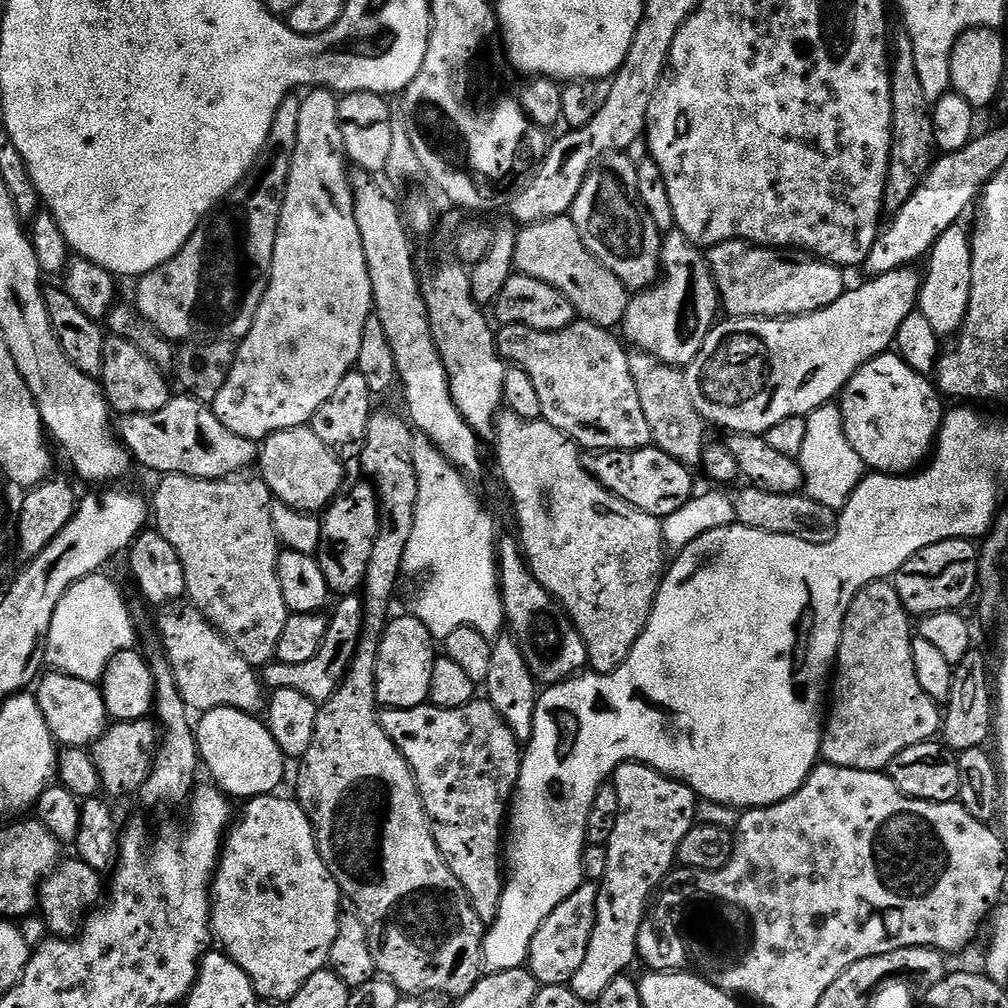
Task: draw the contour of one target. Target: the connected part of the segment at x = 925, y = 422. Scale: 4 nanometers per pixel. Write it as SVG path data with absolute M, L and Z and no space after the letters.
M898 354L866 362L838 397L838 407L854 454L876 474L908 474L929 459L944 422L941 393L925 373L916 372Z

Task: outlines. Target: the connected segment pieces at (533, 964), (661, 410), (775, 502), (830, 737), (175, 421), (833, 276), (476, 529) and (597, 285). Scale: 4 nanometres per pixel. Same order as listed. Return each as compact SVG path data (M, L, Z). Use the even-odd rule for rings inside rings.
M585 882L580 885L562 906L542 922L538 934L528 947L528 963L526 965L537 985L567 984L571 985L574 974L582 970L582 962L586 962L586 946L590 946L590 934L594 934L596 907L598 906L599 887L595 883Z
M647 354L633 355L631 361L630 374L634 378L634 386L638 386L638 402L642 402L642 414L646 414L646 422L650 422L652 444L666 454L670 454L670 458L682 462L690 470L695 469L695 464L697 467L704 459L705 445L700 444L700 439L704 436L706 422L702 414L698 414L690 398L690 386L686 386L683 371L679 367L662 364Z
M744 486L740 493L735 493L732 505L737 524L766 530L770 534L787 534L823 544L825 540L832 538L836 530L837 509L822 506L822 502L814 502L806 494L774 494L761 488Z
M876 580L867 584L854 598L854 602L850 602L840 635L834 679L830 684L830 707L820 738L823 763L850 770L884 772L888 764L894 762L898 754L902 754L902 750L929 743L935 737L932 735L941 731L941 705L930 698L926 690L922 690L918 674L914 674L913 639L914 624L898 598L895 583Z
M187 394L173 395L162 406L162 410L154 410L146 414L130 414L120 416L118 420L118 439L127 449L137 465L149 468L159 474L171 474L174 476L189 476L199 480L226 480L239 477L248 467L255 465L258 460L257 441L234 434L222 426L222 422L212 413L211 407L198 402Z
M727 240L707 249L708 265L712 268L712 276L716 280L716 289L720 295L720 307L729 317L741 316L801 316L814 310L822 310L838 298L846 290L844 284L845 269L829 264L827 260L810 258L803 250L780 250L765 248L759 244L750 244L747 240Z
M420 438L414 443L414 470L418 476L418 506L414 530L410 530L410 542L406 542L403 570L405 577L424 576L424 589L416 600L414 614L434 638L449 636L459 628L473 628L487 640L495 641L506 628L504 603L500 597L496 524L484 513L479 498L468 485L471 483L427 439Z
M571 215L521 227L516 238L514 268L519 275L538 278L554 286L554 290L562 290L562 294L566 294L566 298L570 298L576 307L579 319L609 330L619 329L623 325L630 290L609 268L602 266L602 262L598 262L590 250L586 250Z

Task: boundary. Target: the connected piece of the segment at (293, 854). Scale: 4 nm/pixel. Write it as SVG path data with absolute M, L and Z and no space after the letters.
M280 794L255 796L249 799L243 806L245 806L244 817L241 820L239 817L231 825L230 831L227 833L222 845L220 862L216 866L216 875L212 882L212 891L210 893L212 902L212 935L215 943L222 949L224 955L229 956L250 978L256 995L261 1001L281 1000L281 1002L287 1002L294 998L294 994L298 994L298 990L302 990L302 986L306 986L306 982L314 973L325 971L328 955L330 954L330 946L334 946L334 938L338 938L338 922L340 921L342 911L342 905L340 905L342 893L340 887L336 885L336 879L332 877L330 870L324 865L324 859L320 856L320 851L316 845L316 835L312 829L308 813L300 807L295 799L283 800Z

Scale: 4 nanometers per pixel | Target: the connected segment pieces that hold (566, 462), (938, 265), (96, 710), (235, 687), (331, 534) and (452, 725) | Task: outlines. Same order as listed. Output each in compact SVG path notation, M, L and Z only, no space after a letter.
M501 411L496 417L494 440L500 476L509 494L516 499L516 520L520 523L518 543L528 567L537 582L555 596L584 639L591 671L603 674L618 670L644 633L660 581L664 579L666 549L661 517L646 514L606 491L584 469L578 445L543 418L527 420L518 418L513 412Z
M957 223L933 242L931 251L926 256L928 269L923 269L920 282L918 311L926 314L930 326L934 326L936 335L941 338L955 337L966 318L970 306L970 282L972 281L972 237L969 229Z
M48 670L48 673L35 685L34 695L50 726L52 738L64 748L87 749L103 734L110 723L110 717L104 705L103 691L93 681L68 676L64 672Z
M169 602L159 612L156 620L159 643L174 670L174 682L193 713L201 714L215 707L236 707L256 714L265 707L266 689L257 669L238 654L236 647L197 608L188 602Z
M371 483L345 487L340 495L324 509L320 520L320 545L315 550L316 561L322 566L322 578L326 578L329 593L343 598L361 591L366 578L366 566L370 566L370 553L374 550L374 538L378 538L380 504Z
M477 698L472 703L466 706L458 706L457 708L435 708L430 702L420 704L416 708L389 708L380 712L380 724L386 730L388 737L394 742L397 750L406 758L406 762L414 774L416 785L420 791L420 797L424 803L424 809L429 821L432 823L432 833L436 839L436 845L446 862L446 866L450 866L454 878L458 878L458 882L462 882L462 886L466 890L466 894L470 898L470 902L474 906L474 910L481 922L485 926L491 925L492 921L496 919L500 899L504 893L505 877L502 875L502 833L506 828L506 817L509 815L516 783L520 777L520 761L522 759L521 741L517 740L516 735L510 730L510 726L506 726L506 722L500 717L498 710L494 710L492 705L484 698Z

